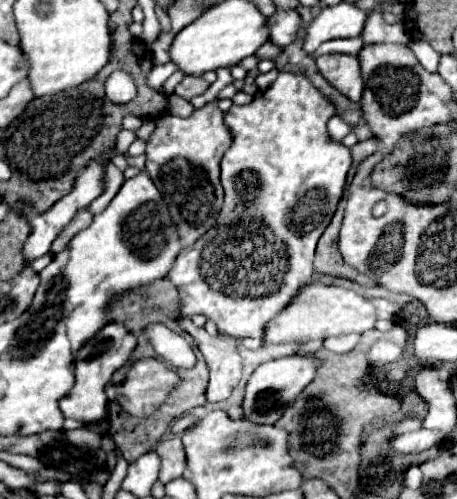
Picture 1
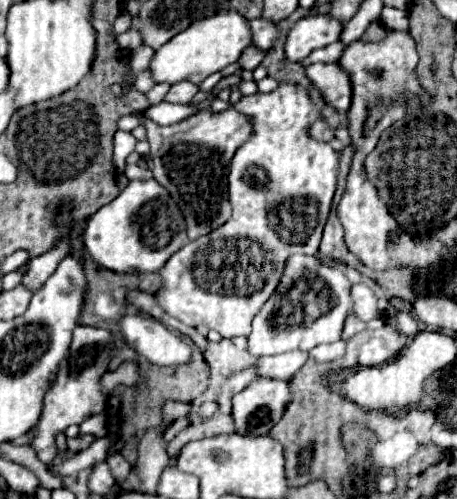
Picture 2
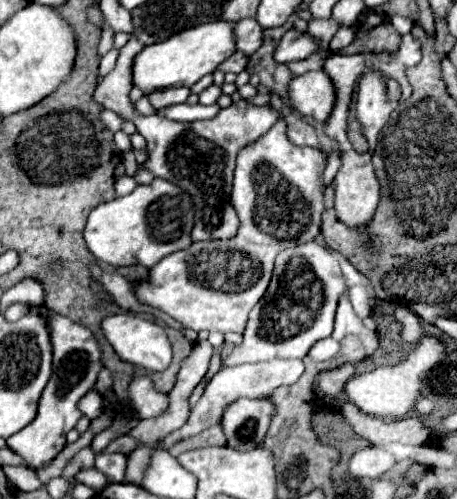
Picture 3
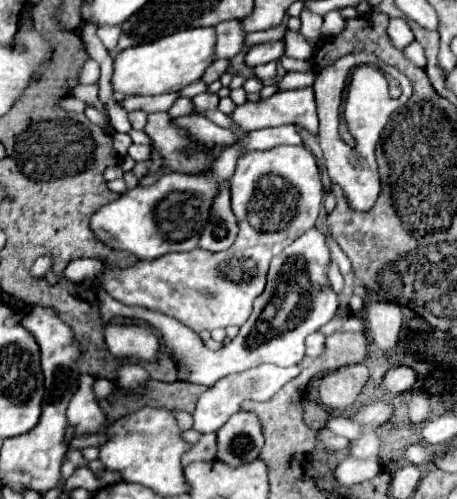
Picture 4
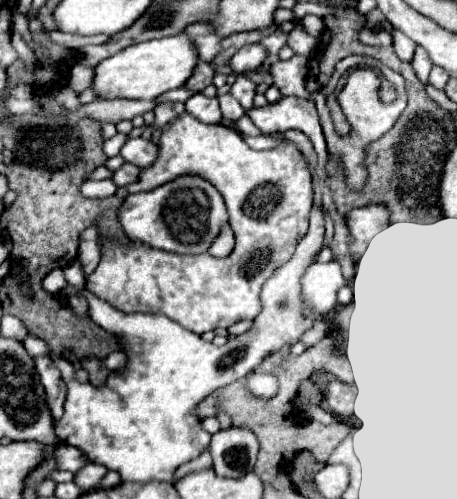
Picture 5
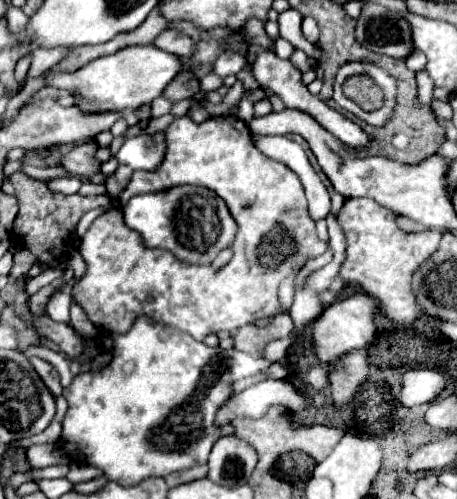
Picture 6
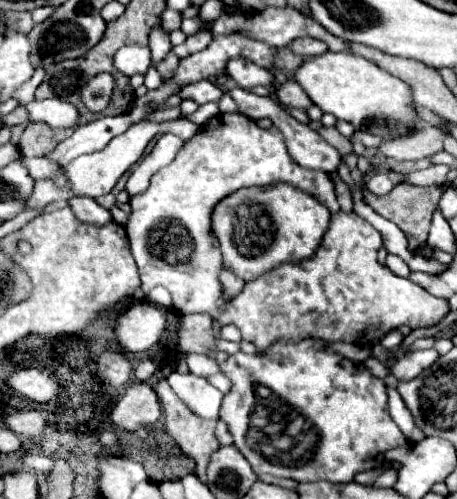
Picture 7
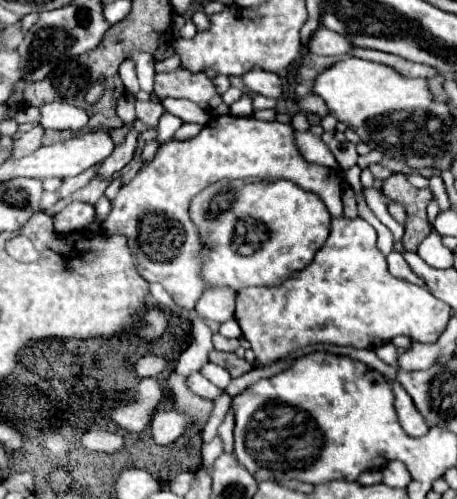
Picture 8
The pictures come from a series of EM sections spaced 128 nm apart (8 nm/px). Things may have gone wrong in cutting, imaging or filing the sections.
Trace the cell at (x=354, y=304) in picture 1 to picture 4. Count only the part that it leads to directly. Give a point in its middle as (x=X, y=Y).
(x=289, y=310)

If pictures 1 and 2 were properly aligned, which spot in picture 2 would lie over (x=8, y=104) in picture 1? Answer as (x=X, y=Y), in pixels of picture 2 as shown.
(x=8, y=104)

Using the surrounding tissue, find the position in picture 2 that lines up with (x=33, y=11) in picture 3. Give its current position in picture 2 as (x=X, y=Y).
(x=33, y=11)

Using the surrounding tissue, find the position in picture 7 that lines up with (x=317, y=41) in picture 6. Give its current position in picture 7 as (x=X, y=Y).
(x=139, y=41)

